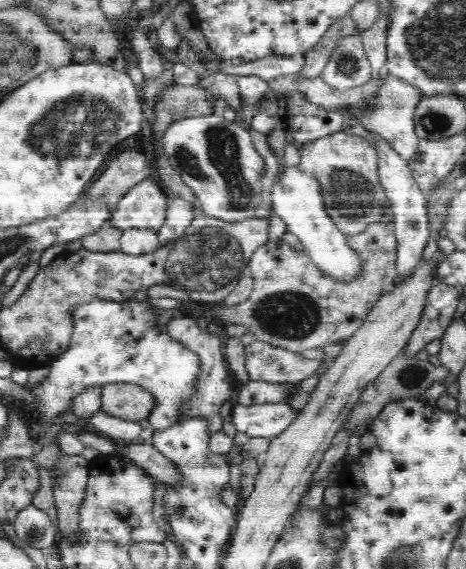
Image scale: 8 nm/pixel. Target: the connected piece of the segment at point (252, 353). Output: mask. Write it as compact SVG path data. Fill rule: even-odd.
M258 340L245 346L246 368L253 380L276 383L301 383L310 376L323 377L324 360L310 360L302 354L294 354L274 348Z

